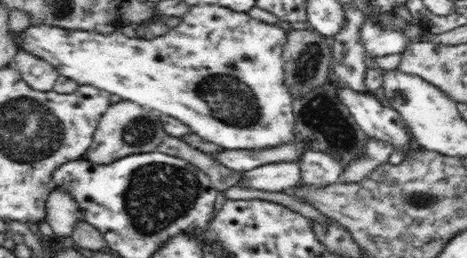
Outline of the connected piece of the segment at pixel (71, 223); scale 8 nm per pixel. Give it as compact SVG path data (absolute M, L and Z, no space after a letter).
M54 187L46 202L45 221L58 238L71 236L74 226L82 222L82 209L78 201L60 187Z

